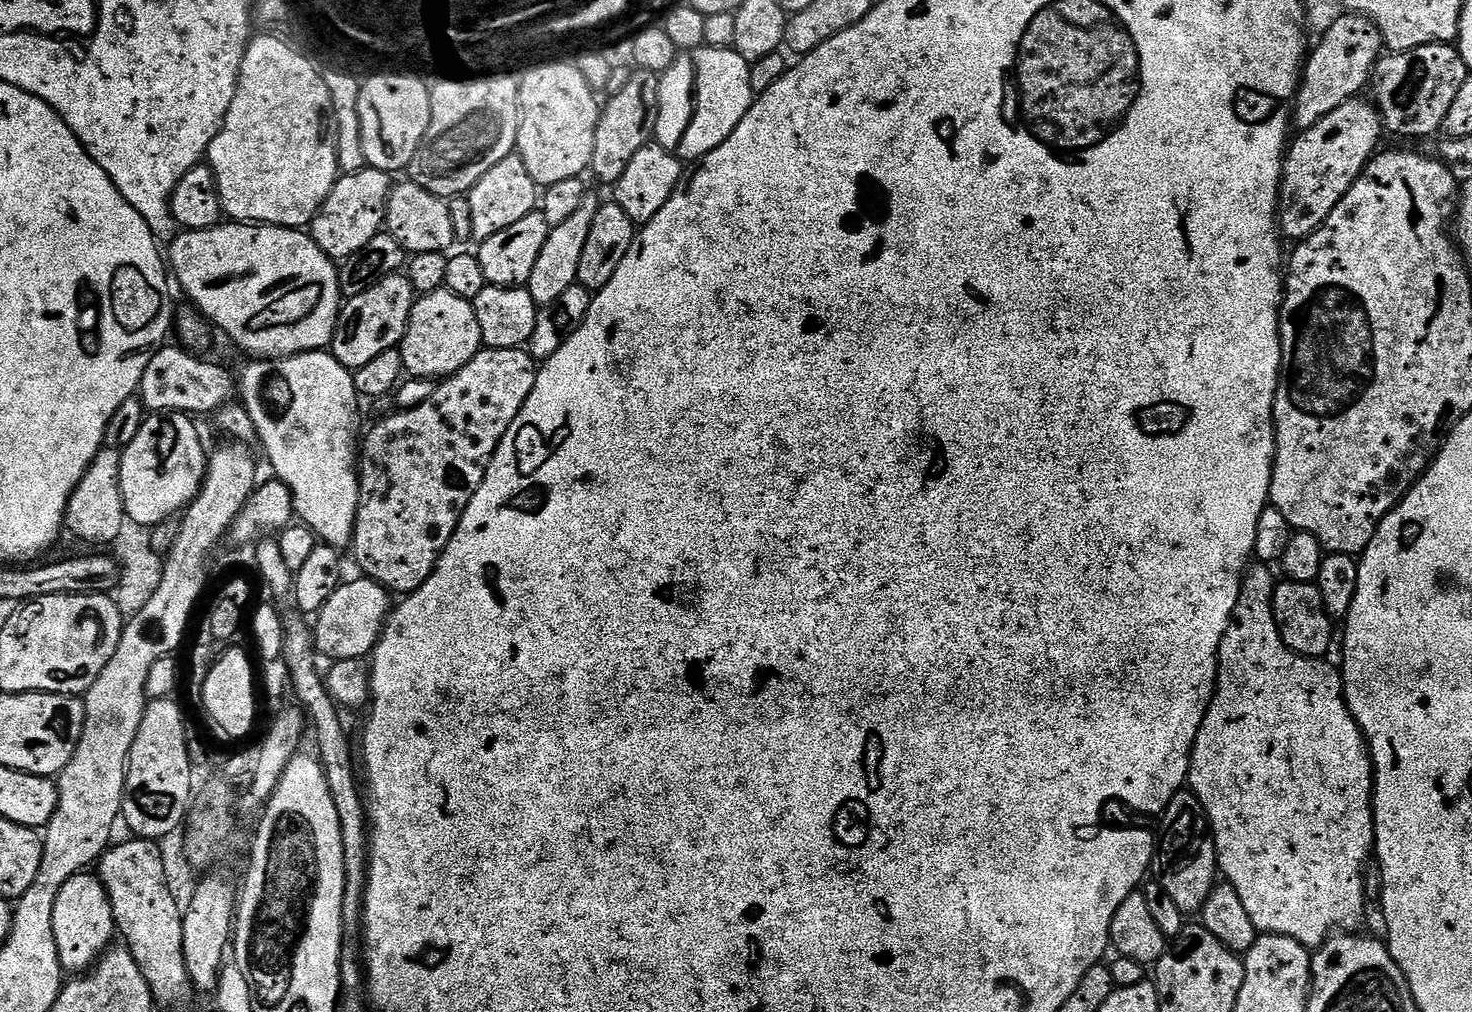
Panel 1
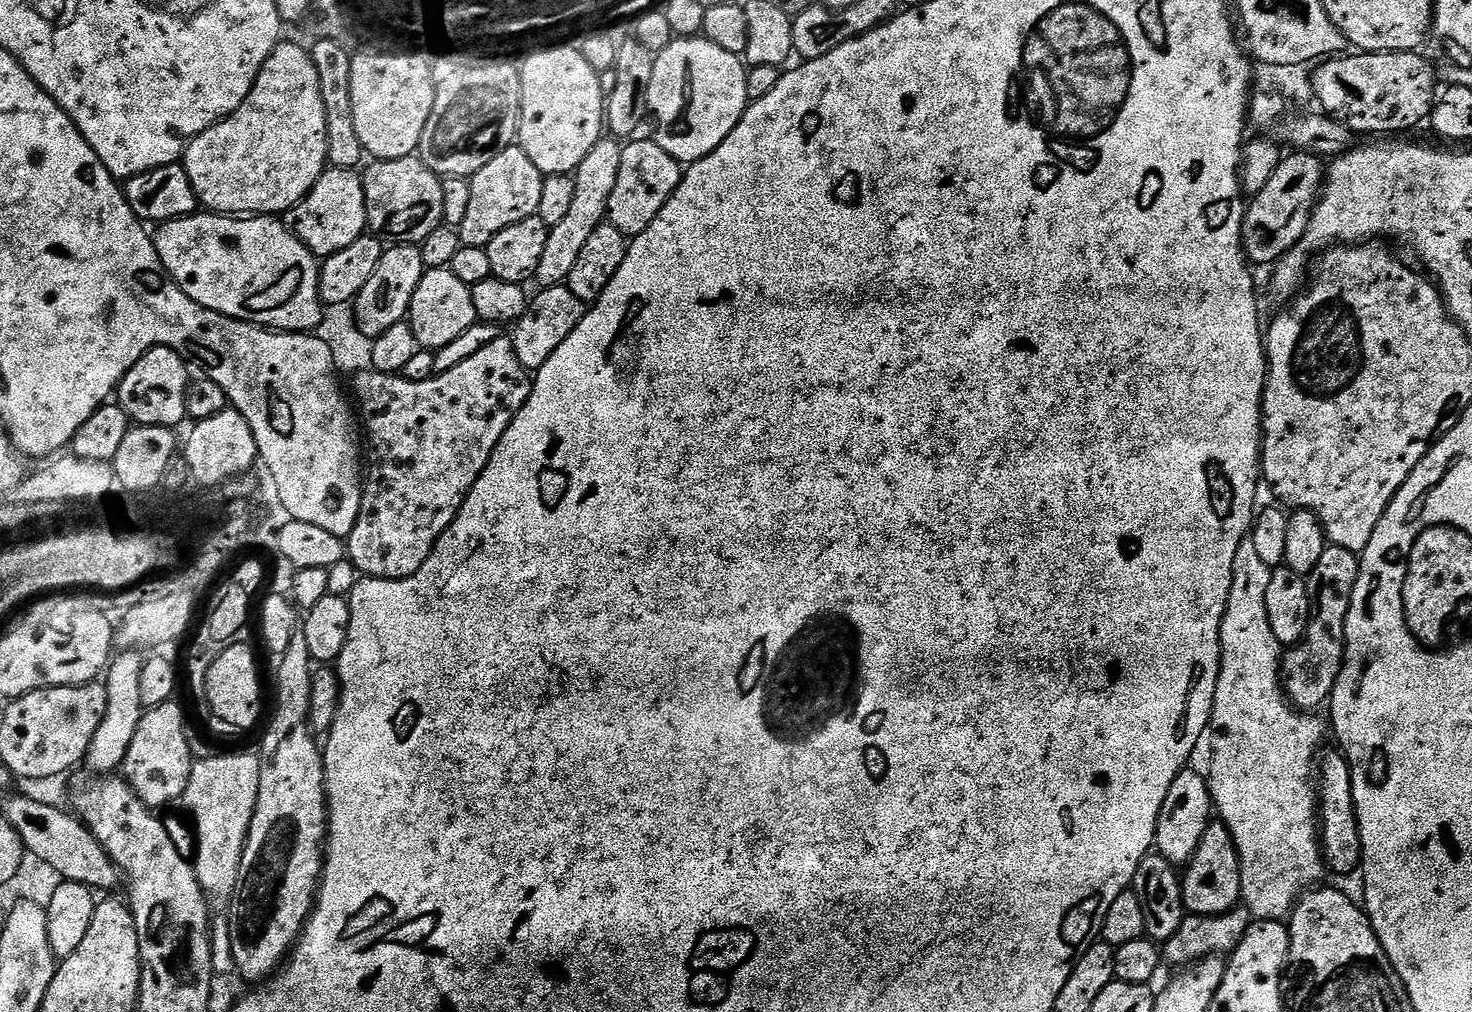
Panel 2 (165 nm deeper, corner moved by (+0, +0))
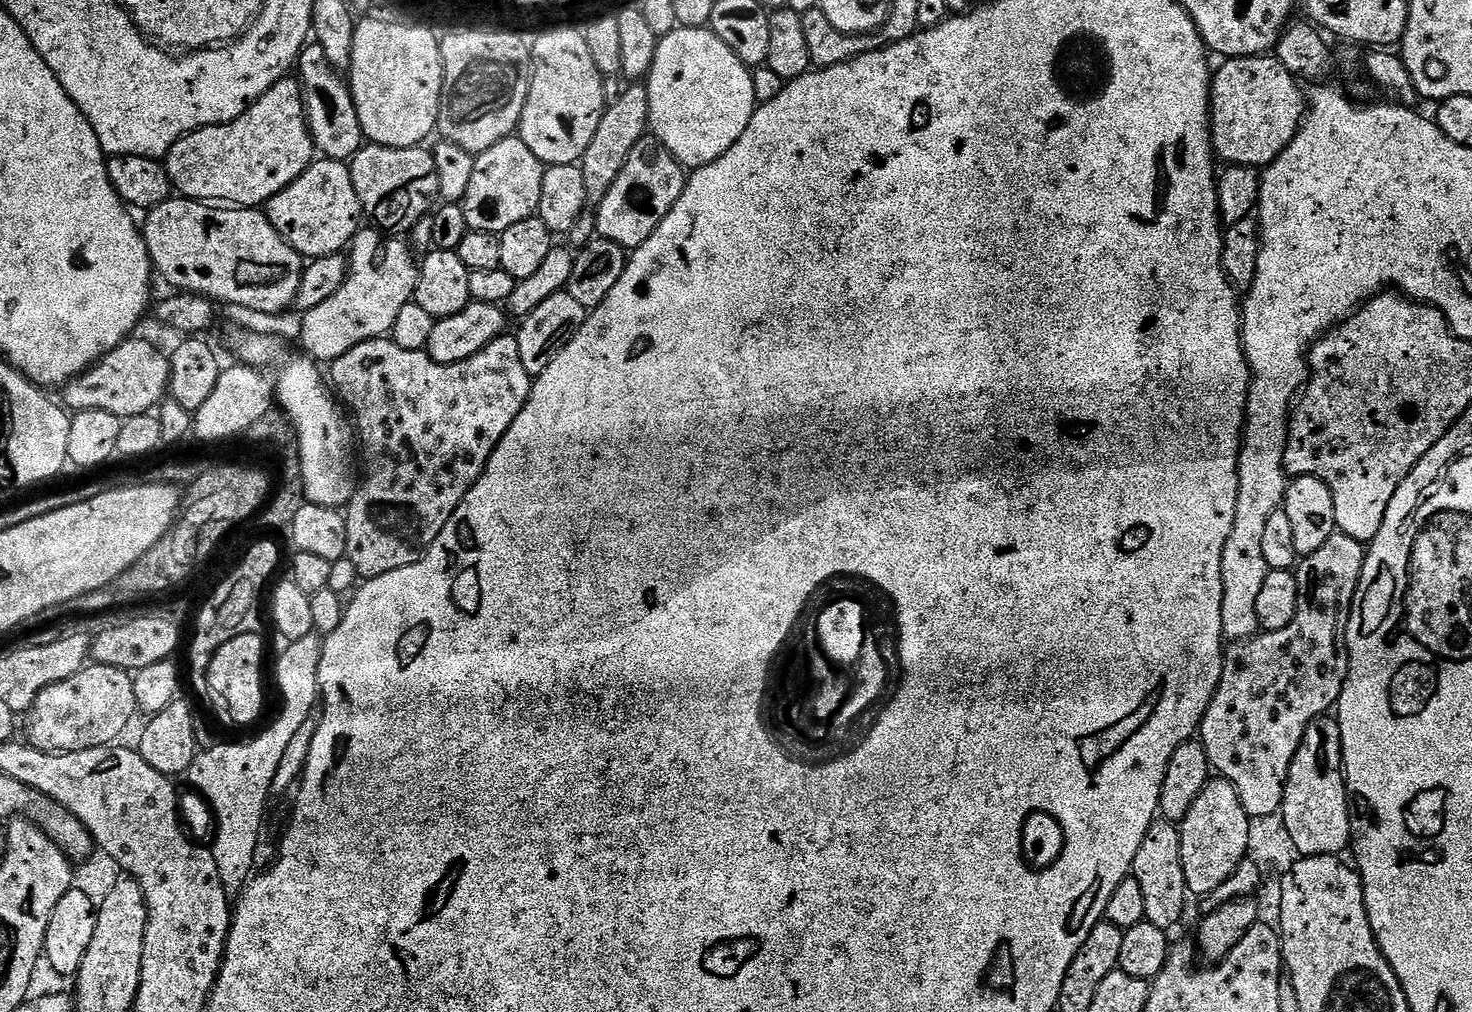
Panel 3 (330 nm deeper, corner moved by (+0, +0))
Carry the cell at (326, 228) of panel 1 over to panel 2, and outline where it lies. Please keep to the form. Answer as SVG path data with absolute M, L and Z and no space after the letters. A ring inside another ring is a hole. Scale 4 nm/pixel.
M329 167L318 178L310 194L306 194L306 198L302 198L302 202L295 204L289 212L283 213L282 219L284 225L318 258L346 250L346 246L365 235L368 228L366 194L361 173L351 168Z

